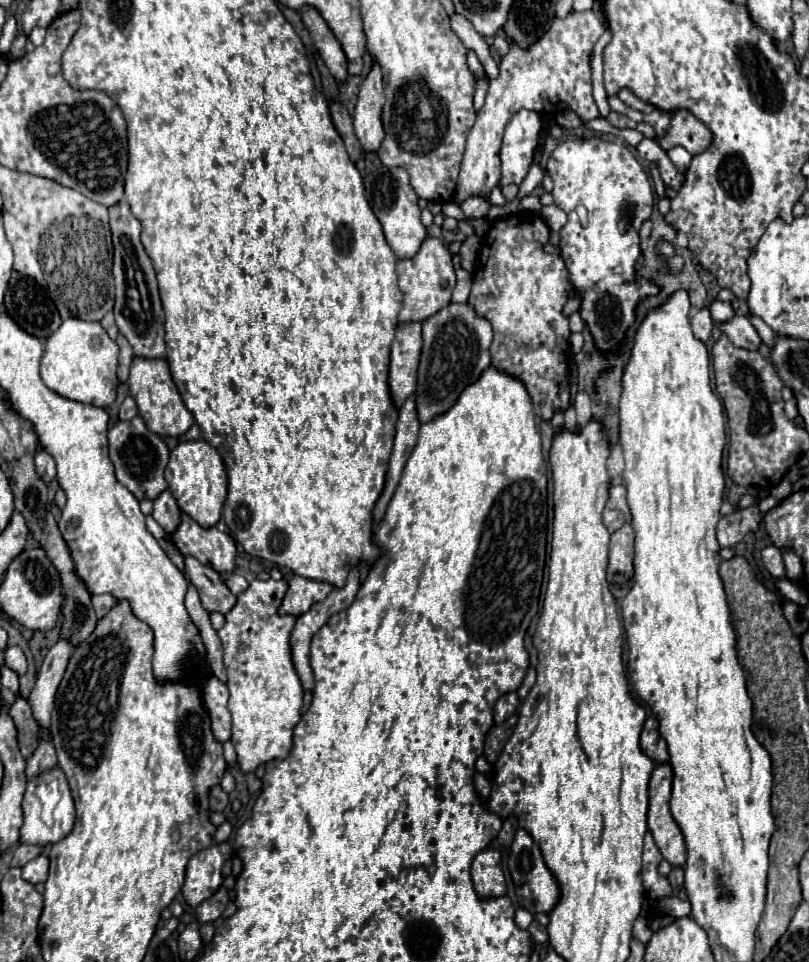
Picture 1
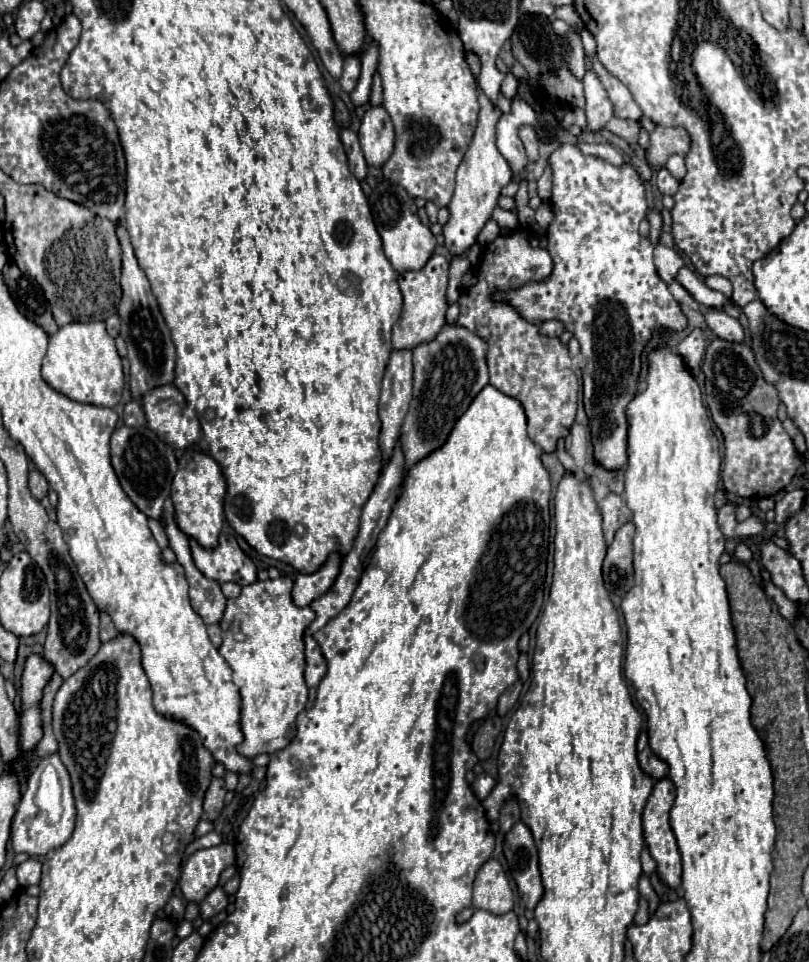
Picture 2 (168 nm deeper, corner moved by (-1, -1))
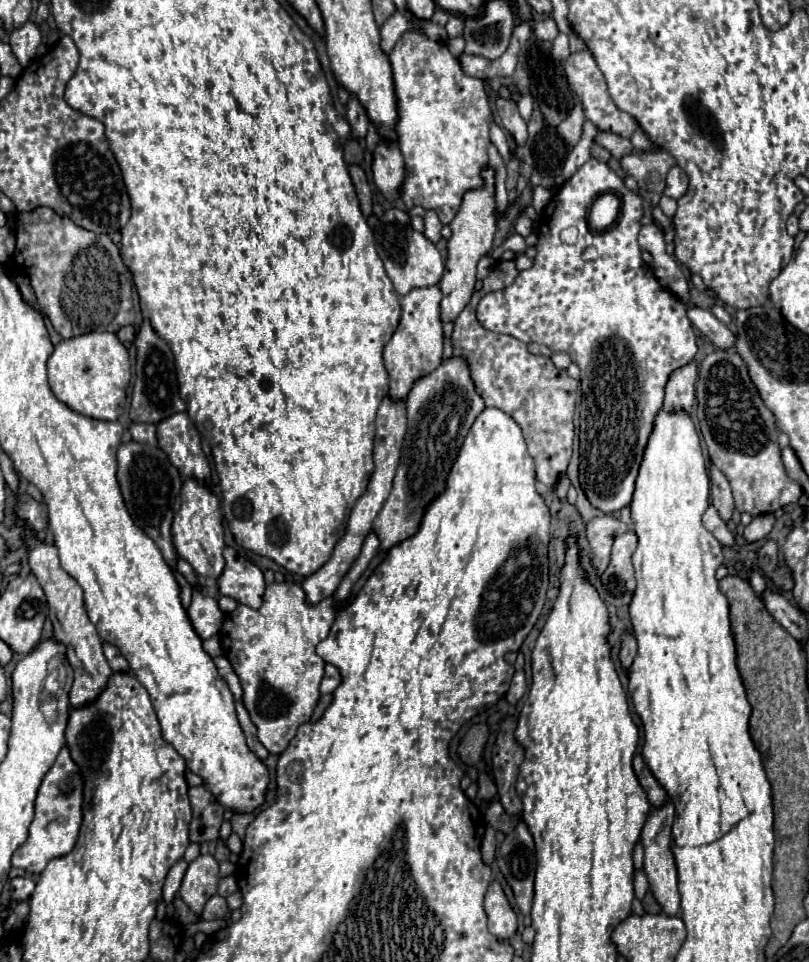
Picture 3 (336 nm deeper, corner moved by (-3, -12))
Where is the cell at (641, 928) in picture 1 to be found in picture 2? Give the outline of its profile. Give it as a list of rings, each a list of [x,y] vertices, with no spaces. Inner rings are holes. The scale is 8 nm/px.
[[[640,898],[639,900],[639,908],[634,917],[635,925],[644,925],[649,920],[649,906],[648,902],[644,898]]]

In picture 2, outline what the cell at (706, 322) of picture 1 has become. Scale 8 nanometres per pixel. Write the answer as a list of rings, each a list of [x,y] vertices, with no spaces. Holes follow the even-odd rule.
[[[694,328],[694,330],[676,346],[676,352],[686,360],[686,364],[692,368],[692,372],[698,374],[700,362],[702,362],[704,352],[706,352],[704,332],[702,332],[700,328]]]

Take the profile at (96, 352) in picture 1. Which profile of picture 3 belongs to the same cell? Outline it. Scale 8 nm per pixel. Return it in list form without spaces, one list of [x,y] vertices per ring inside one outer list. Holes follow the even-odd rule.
[[[92,331],[60,341],[48,359],[48,379],[56,397],[70,409],[100,421],[116,421],[120,417],[130,377],[130,355],[114,333]]]

